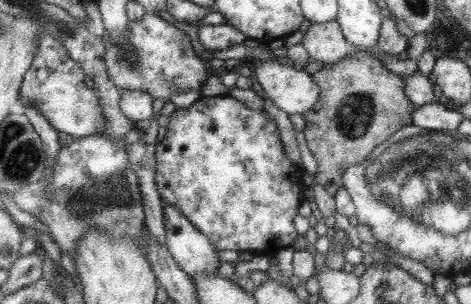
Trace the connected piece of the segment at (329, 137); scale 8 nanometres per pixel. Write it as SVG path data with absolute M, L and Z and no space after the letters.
M358 50L335 62L324 66L323 69L311 74L318 83L321 93L317 104L302 116L306 122L303 132L307 146L314 154L318 168L315 173L316 181L334 196L344 186L344 172L351 166L366 161L375 146L382 144L396 131L413 124L412 114L416 110L415 103L407 97L406 82L402 76L390 72L375 54L366 50Z

